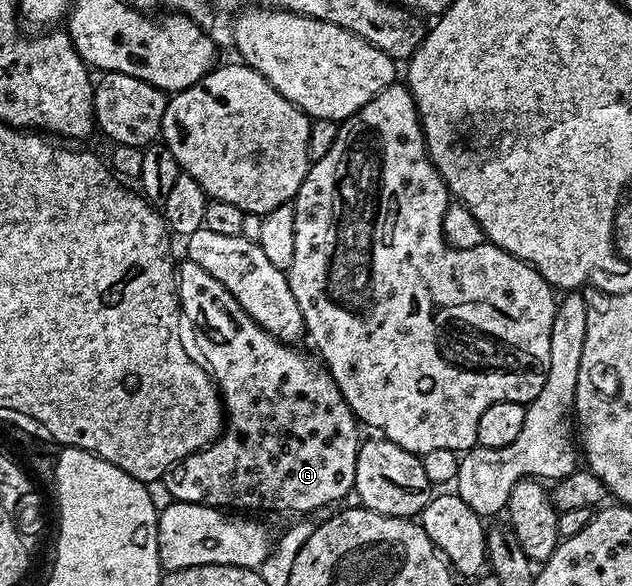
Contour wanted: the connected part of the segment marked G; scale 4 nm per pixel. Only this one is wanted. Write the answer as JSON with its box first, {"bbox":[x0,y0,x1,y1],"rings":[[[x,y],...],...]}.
{"bbox":[162,258,362,513],"rings":[[[187,258],[181,263],[182,265],[179,264],[176,267],[176,293],[180,297],[180,309],[187,326],[188,323],[192,326],[192,335],[196,338],[197,349],[200,350],[201,356],[199,355],[199,358],[202,360],[203,366],[210,372],[211,378],[218,388],[218,394],[223,400],[226,422],[219,439],[213,441],[209,447],[203,447],[200,451],[187,455],[182,462],[175,463],[173,467],[165,471],[162,486],[168,490],[169,496],[167,498],[177,503],[235,509],[240,513],[256,513],[252,511],[304,511],[300,513],[312,513],[308,511],[316,511],[319,507],[326,506],[327,503],[336,503],[339,499],[346,498],[347,495],[351,496],[354,491],[356,458],[362,442],[361,428],[358,426],[355,413],[350,409],[350,405],[346,405],[338,385],[332,380],[328,368],[319,358],[313,357],[311,354],[309,354],[310,356],[303,355],[299,351],[301,349],[299,346],[284,343],[281,339],[276,339],[270,333],[266,333],[266,329],[259,327],[248,316],[246,309],[242,309],[242,305],[238,305],[238,301],[234,301],[234,293],[230,293],[230,289],[226,289],[226,285],[222,285],[222,281],[214,281],[214,277],[210,277],[210,273],[206,273],[206,269],[202,269],[202,265],[194,265],[194,261]]]}

